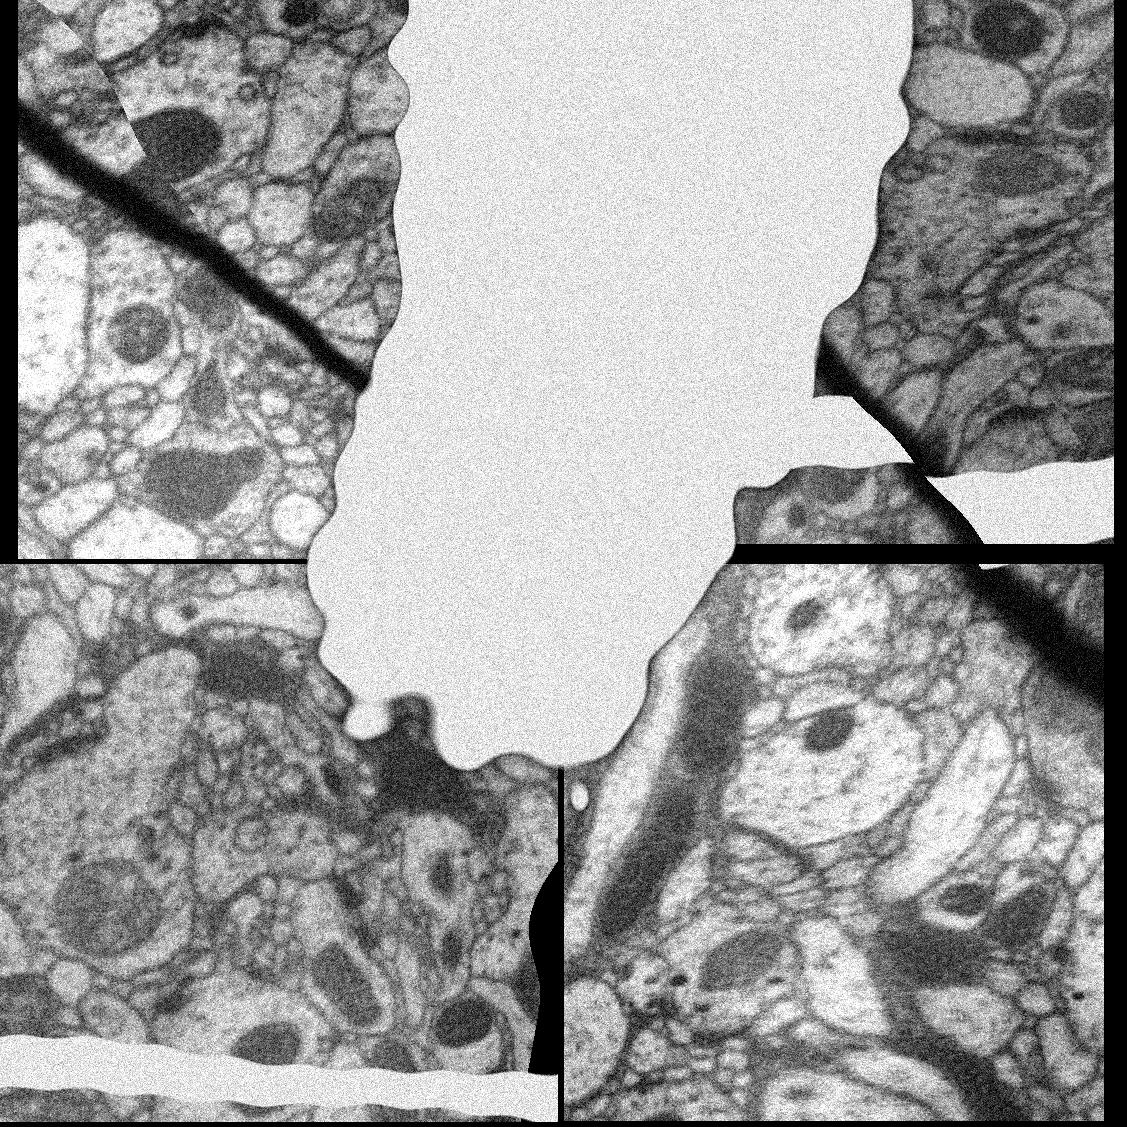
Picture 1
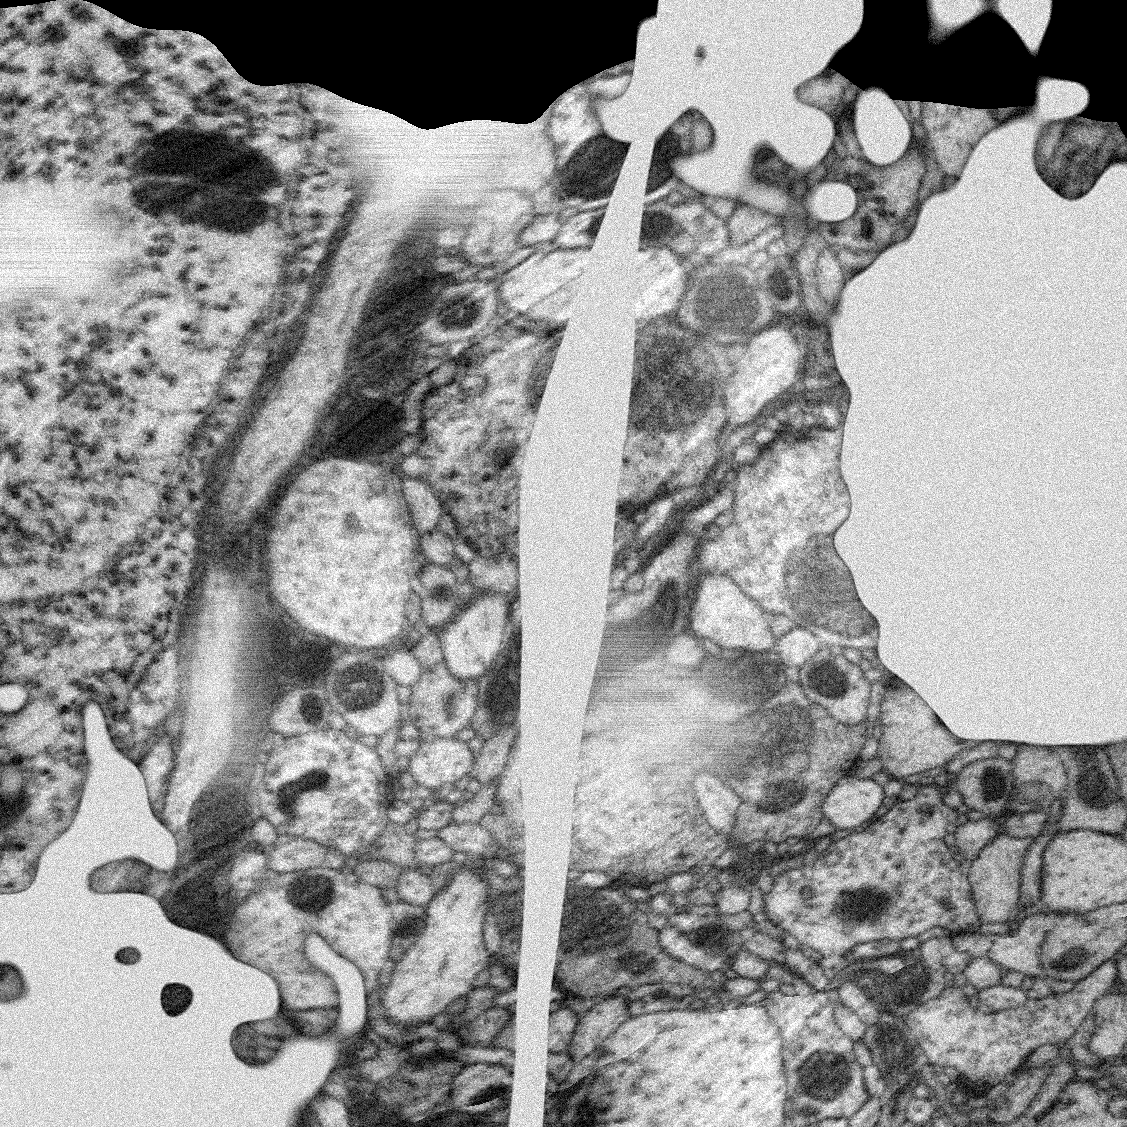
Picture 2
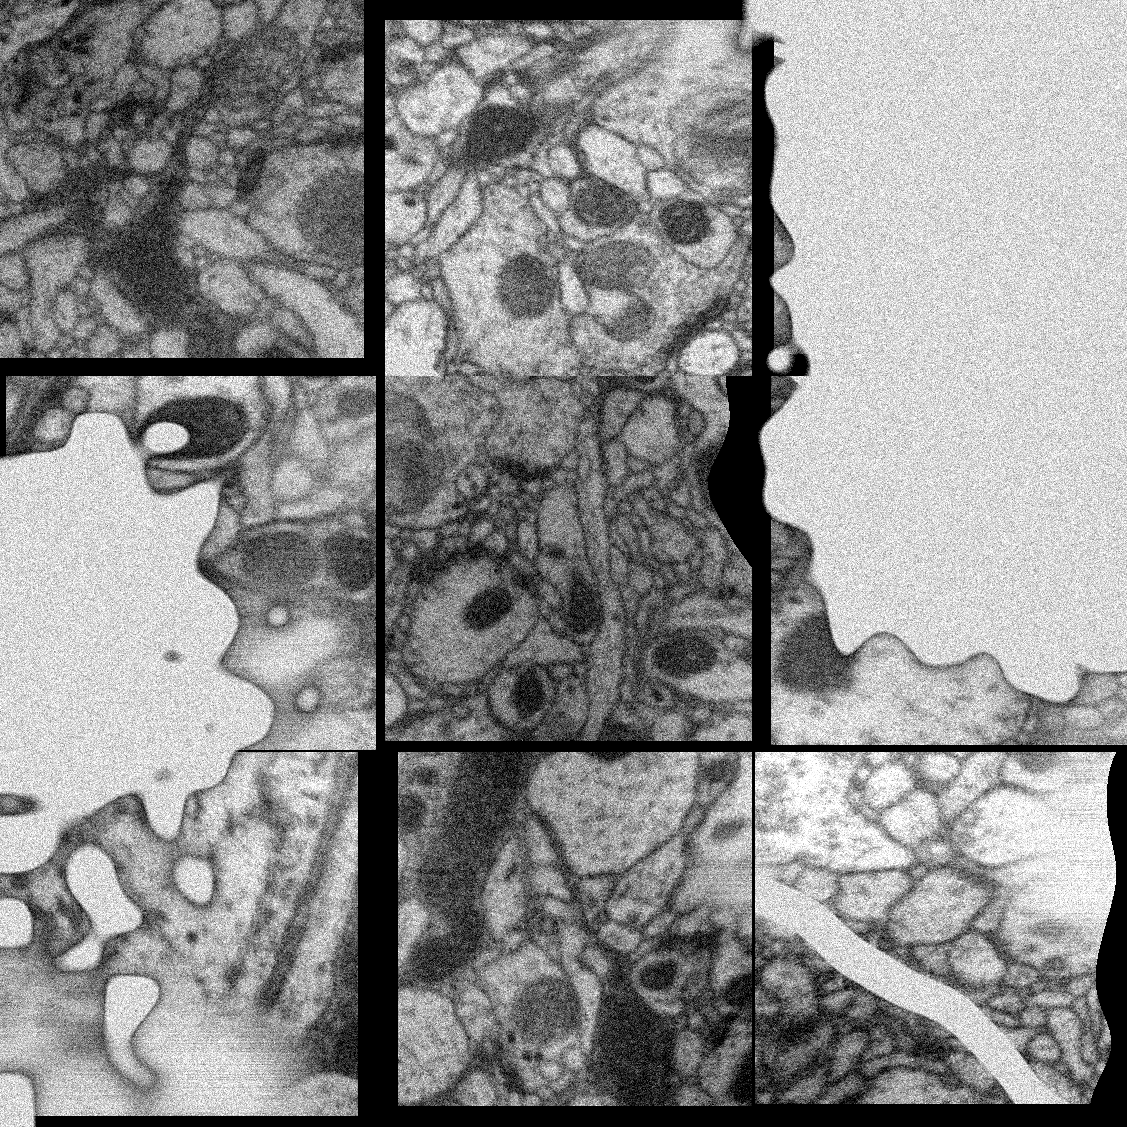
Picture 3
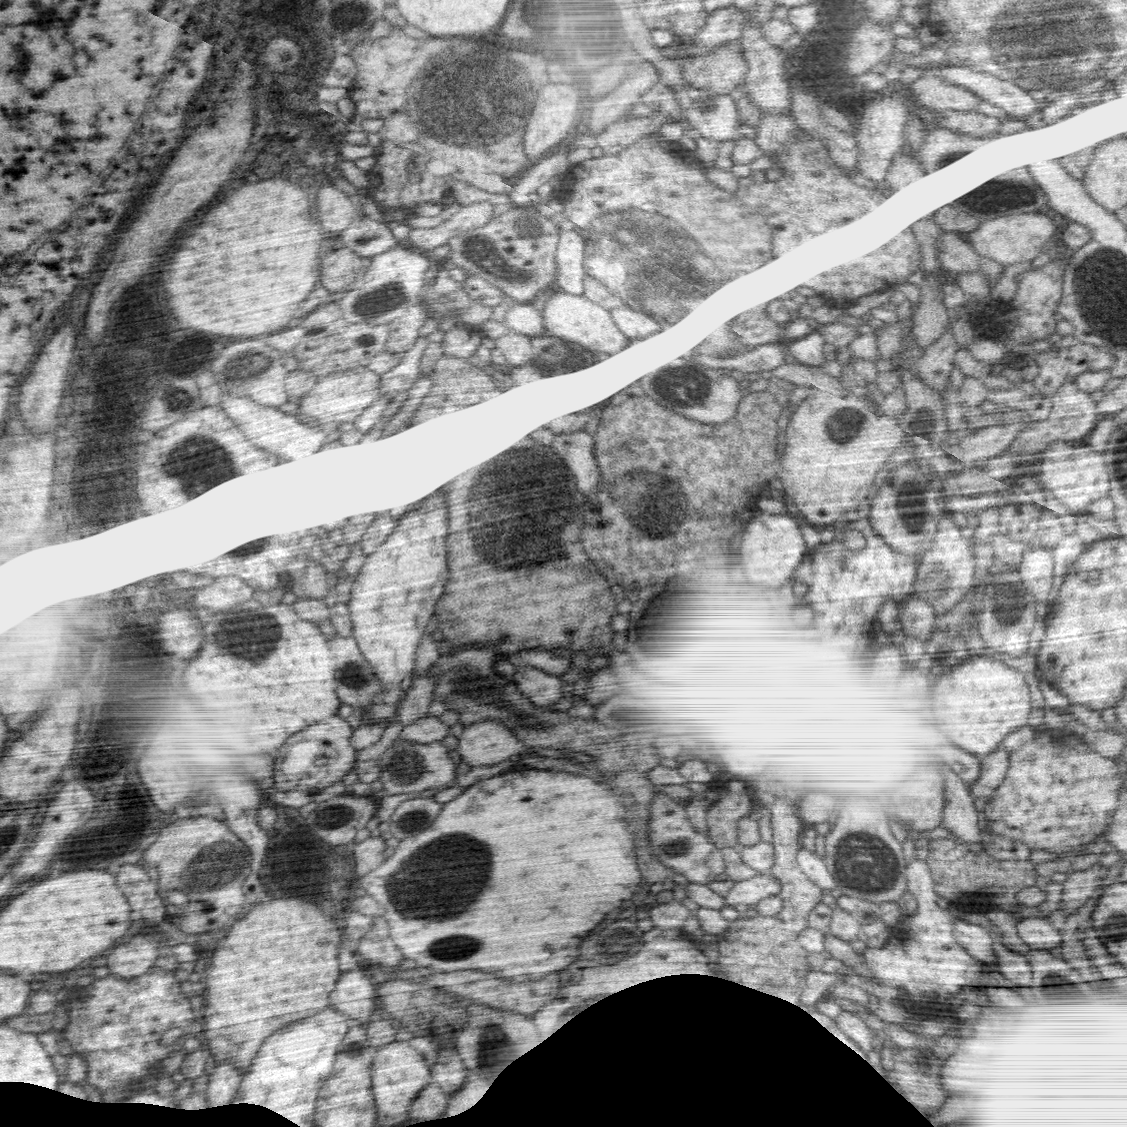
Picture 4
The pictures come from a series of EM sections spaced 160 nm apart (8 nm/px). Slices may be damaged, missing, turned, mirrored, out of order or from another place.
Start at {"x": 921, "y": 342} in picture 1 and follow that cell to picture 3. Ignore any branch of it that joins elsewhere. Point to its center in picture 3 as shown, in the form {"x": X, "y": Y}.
{"x": 481, "y": 59}

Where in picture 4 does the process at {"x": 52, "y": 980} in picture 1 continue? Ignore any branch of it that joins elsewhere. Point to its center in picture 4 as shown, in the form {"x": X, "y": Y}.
{"x": 634, "y": 323}

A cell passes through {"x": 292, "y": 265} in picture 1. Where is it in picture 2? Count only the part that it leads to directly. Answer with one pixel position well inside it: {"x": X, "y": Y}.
{"x": 1001, "y": 997}

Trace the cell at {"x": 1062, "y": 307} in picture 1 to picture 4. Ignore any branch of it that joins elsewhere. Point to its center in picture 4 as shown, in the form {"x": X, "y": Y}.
{"x": 573, "y": 318}

